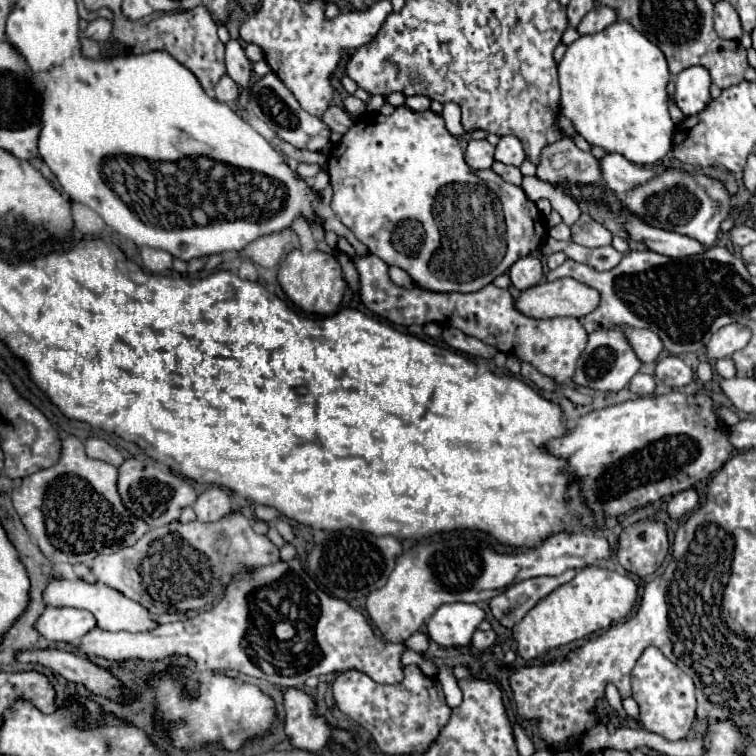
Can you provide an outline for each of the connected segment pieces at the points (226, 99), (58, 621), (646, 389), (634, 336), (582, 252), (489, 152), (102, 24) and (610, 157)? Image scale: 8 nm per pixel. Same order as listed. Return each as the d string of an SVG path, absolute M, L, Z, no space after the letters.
M224 75L218 81L218 85L214 87L214 91L216 91L216 99L222 101L222 103L234 103L238 99L238 95L240 95L238 93L238 85L228 75Z
M46 607L34 627L48 641L64 641L76 645L84 633L96 627L96 621L90 611L74 607Z
M636 373L632 377L632 381L628 383L628 389L636 395L650 395L654 391L656 383L654 383L654 377L650 375L644 375L644 373Z
M622 329L632 345L632 349L636 351L638 359L642 363L652 363L658 359L658 355L662 353L664 345L660 341L660 337L650 331L650 329Z
M546 239L546 243L542 245L542 253L550 255L550 253L556 253L556 251L562 251L566 257L578 261L578 263L584 263L596 271L610 271L614 269L620 261L622 261L622 253L618 253L612 245L608 247L596 247L596 249L590 249L590 247L584 247L584 245L578 245L574 241L556 241L556 239Z
M482 139L482 141L468 141L466 149L466 163L478 171L478 169L490 169L494 163L494 147Z
M102 17L88 23L88 27L84 31L86 37L90 37L90 39L94 39L98 43L106 43L110 39L110 33L112 33L112 23L108 19L102 19Z
M608 153L600 159L600 173L602 183L612 193L622 195L654 177L656 173L662 173L664 167L640 167L624 159L620 153Z

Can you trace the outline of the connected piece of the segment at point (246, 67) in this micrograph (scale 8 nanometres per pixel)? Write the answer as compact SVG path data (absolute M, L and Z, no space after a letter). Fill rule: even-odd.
M234 39L226 43L226 73L240 85L246 87L252 73L252 63L248 61L242 45Z

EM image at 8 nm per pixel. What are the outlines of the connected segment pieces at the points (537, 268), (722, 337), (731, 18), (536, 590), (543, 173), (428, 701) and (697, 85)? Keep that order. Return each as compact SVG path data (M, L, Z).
M520 257L508 271L512 285L520 291L534 287L542 281L542 263L538 257Z
M730 323L722 329L718 329L712 339L708 341L708 359L722 359L722 357L732 357L738 349L744 349L750 341L750 329L740 325L740 323Z
M728 1L716 3L716 15L714 15L714 29L722 39L740 39L742 27L738 21L738 13Z
M574 569L558 575L558 577L532 577L520 583L514 583L506 587L500 595L490 599L490 611L494 619L504 625L506 629L512 629L518 625L524 615L546 595L550 595L560 585L568 583L576 575Z
M566 135L542 149L536 175L554 185L560 181L600 183L598 159L592 153L580 151Z
M406 665L404 681L396 685L376 683L370 675L352 669L336 677L332 691L338 709L368 729L384 753L410 755L426 751L426 745L436 740L450 718L452 710L446 703L442 689L436 686L441 685L434 681L434 677L424 675L418 665Z
M702 67L684 69L676 77L674 101L686 117L700 113L710 99L708 89L710 89L710 73L706 69L702 69Z

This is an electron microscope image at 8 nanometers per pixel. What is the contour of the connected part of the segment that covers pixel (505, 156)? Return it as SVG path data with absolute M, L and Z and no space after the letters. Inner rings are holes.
M504 135L500 137L498 145L496 145L496 161L506 163L506 165L516 165L520 167L520 163L526 159L526 153L522 149L522 143L514 137L514 135Z

